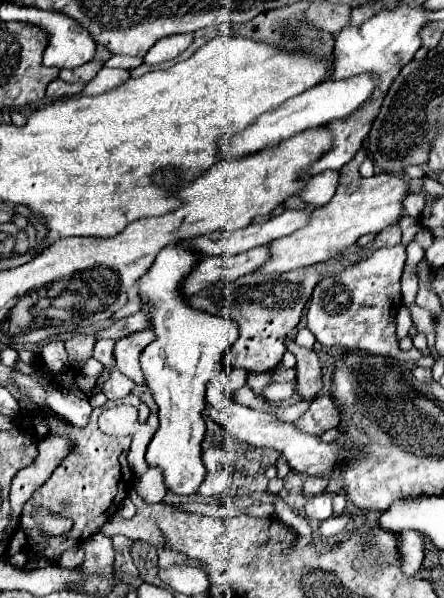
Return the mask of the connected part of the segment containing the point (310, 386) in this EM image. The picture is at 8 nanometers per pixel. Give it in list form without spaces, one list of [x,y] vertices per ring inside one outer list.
[[[285,340],[285,348],[297,358],[297,394],[301,396],[301,400],[313,400],[323,386],[323,374],[317,354],[313,350],[297,346],[293,340]]]

